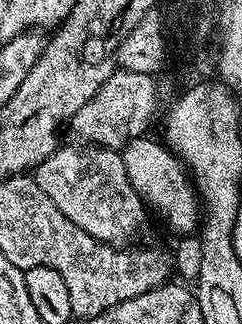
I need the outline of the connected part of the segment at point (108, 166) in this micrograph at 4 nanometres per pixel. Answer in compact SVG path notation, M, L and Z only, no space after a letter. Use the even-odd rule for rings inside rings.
M59 146L52 155L34 166L34 182L64 216L96 240L119 247L133 242L130 240L141 227L148 209L132 183L128 183L128 171L124 171L121 152L102 146L75 146Z

